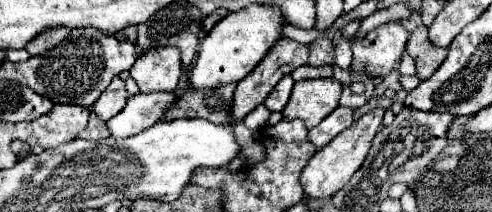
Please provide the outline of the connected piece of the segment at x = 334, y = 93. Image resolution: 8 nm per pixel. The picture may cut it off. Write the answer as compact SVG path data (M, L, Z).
M335 78L297 82L287 106L283 108L283 118L301 118L307 128L315 128L339 106L339 96L341 84Z

